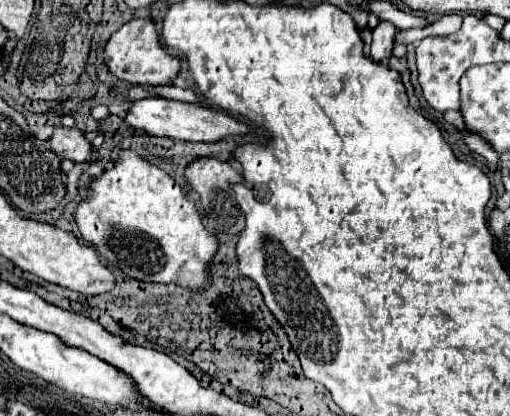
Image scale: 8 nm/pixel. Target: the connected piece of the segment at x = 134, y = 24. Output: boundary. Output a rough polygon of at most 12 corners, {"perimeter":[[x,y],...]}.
{"perimeter":[[150,18],[106,42],[104,60],[130,84],[170,84],[180,60],[160,48]]}

